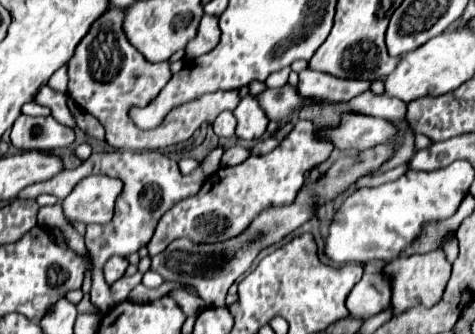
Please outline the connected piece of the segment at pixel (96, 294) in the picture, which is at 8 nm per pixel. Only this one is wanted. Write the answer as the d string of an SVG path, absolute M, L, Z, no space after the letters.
M114 151L114 153L92 153L82 165L78 165L76 169L70 171L62 171L58 175L54 175L48 181L42 183L34 183L30 187L26 187L18 197L38 197L42 193L50 193L56 195L60 201L76 187L78 181L82 181L82 177L88 175L106 175L106 177L114 177L120 179L124 183L122 193L118 195L116 201L116 213L112 217L110 223L106 225L88 225L86 227L86 249L92 255L94 261L94 271L92 271L92 291L90 291L90 301L102 311L108 313L110 307L114 307L114 299L110 293L108 283L102 277L102 265L106 263L108 257L112 255L120 255L120 257L128 257L132 253L136 253L140 247L148 245L148 241L154 235L156 223L158 219L180 199L192 197L200 191L202 183L206 181L206 177L202 177L202 171L192 171L190 175L182 175L178 171L178 165L174 159L158 153L158 151Z

